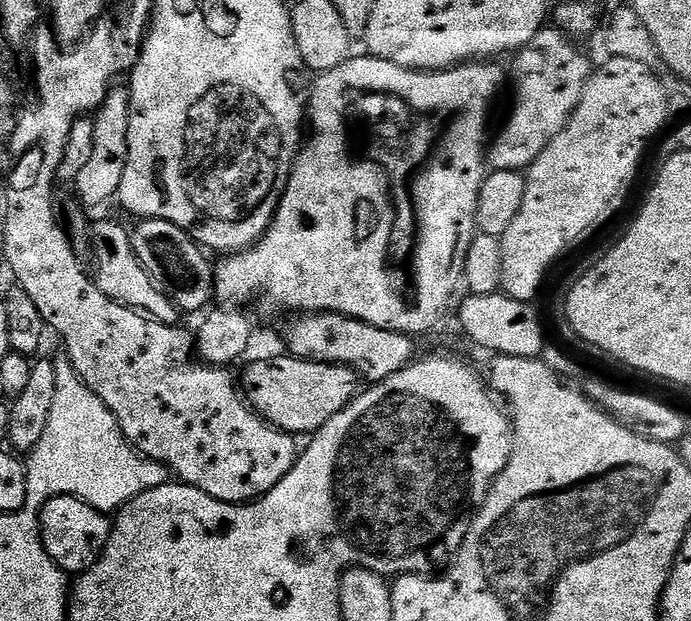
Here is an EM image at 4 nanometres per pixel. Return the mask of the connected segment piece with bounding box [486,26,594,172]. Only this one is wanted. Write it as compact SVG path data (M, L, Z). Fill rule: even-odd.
M545 26L525 48L515 53L512 68L510 64L512 92L516 95L512 100L512 117L487 145L486 164L491 171L524 172L568 125L594 71L594 64L576 44L579 43L573 37L565 36L559 28Z

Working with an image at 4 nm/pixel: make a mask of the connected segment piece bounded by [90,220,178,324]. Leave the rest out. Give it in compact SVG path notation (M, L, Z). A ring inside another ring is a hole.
M104 220L101 224L93 223L90 228L90 247L92 246L92 268L94 279L102 294L114 302L127 308L135 308L145 316L162 322L163 324L176 324L178 309L168 296L150 282L148 275L142 270L138 258L132 249L129 229L115 224L112 220Z

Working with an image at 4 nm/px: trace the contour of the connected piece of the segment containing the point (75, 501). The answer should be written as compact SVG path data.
M60 495L48 499L37 516L40 537L47 556L70 576L77 576L96 564L112 529L112 522L107 513L98 511L96 507L76 496Z

